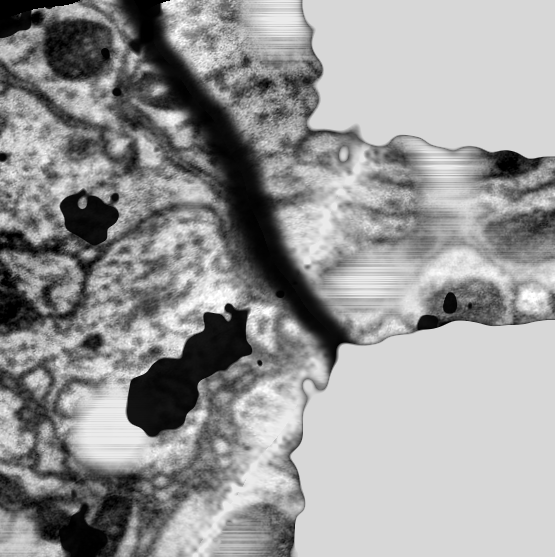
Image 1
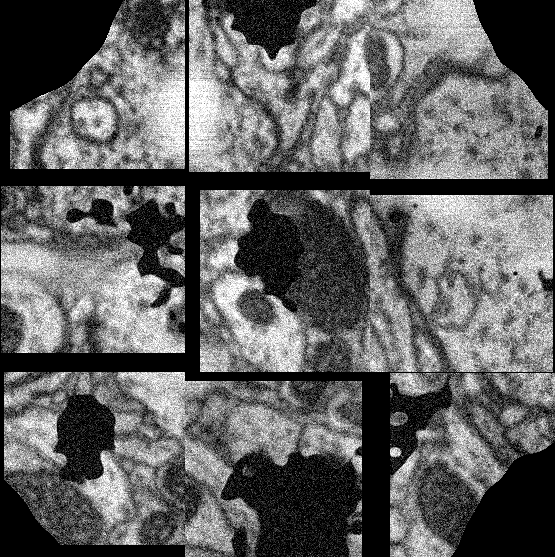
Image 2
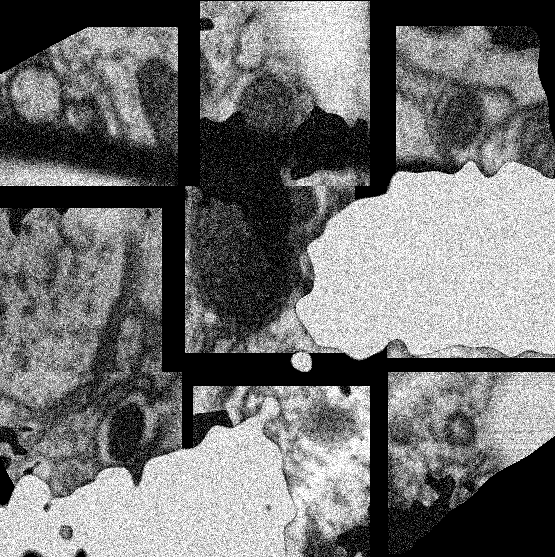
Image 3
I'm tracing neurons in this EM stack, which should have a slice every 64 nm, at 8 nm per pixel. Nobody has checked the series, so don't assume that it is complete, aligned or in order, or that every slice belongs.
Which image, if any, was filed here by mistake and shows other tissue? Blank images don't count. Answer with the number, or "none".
none

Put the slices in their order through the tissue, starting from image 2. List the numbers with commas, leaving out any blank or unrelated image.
2, 1, 3

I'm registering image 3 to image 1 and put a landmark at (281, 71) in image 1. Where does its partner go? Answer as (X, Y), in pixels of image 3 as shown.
(10, 300)

